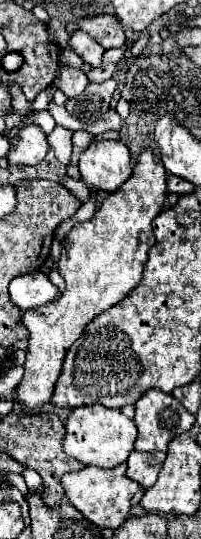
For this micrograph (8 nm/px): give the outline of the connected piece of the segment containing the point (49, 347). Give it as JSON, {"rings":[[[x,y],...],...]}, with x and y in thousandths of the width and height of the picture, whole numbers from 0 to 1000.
{"rings":[[[716,278],[617,345],[557,356],[448,408],[378,416],[338,430],[289,482],[289,505],[328,519],[328,538],[259,564],[129,575],[109,586],[109,601],[149,616],[149,627],[119,701],[80,727],[129,761],[199,761],[249,750],[289,694],[308,690],[308,672],[358,635],[398,627],[438,597],[557,571],[667,531],[687,531],[736,464],[776,449],[756,408],[796,397],[836,356],[826,327],[816,308],[766,293],[766,286]]]}

